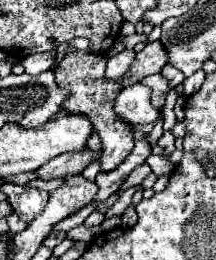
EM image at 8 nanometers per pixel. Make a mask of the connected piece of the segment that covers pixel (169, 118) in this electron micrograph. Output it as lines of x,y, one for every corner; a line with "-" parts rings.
174,89
170,90
170,92
166,96
165,105
161,109
164,117
163,129
165,131
166,130
170,131
176,123
176,116
173,111
178,96
179,93
176,90

